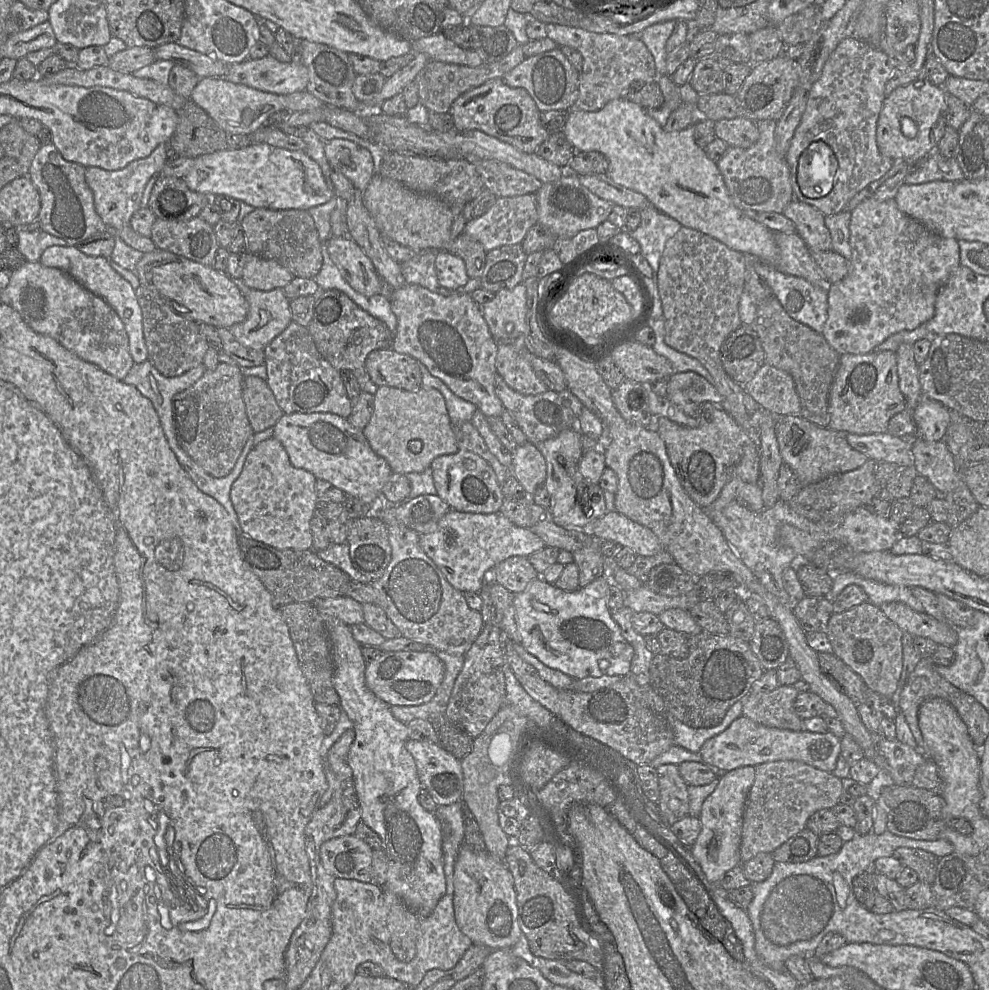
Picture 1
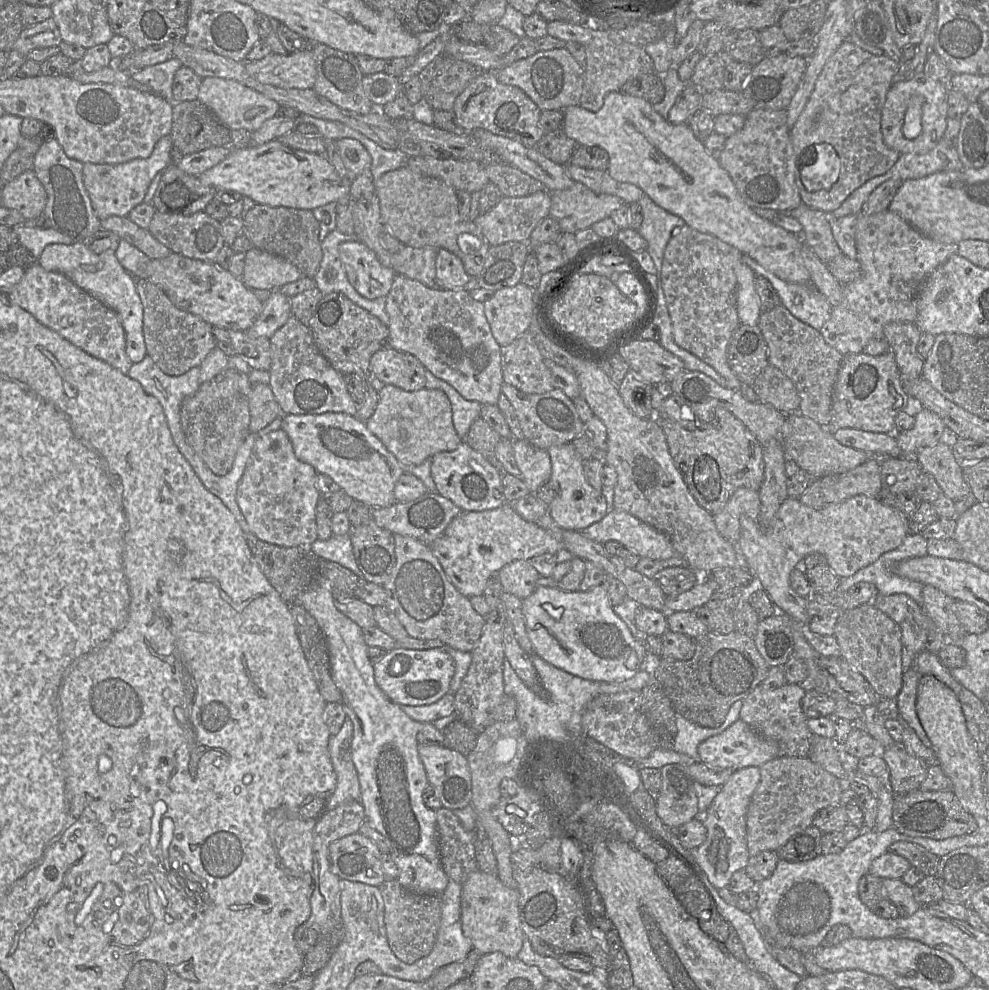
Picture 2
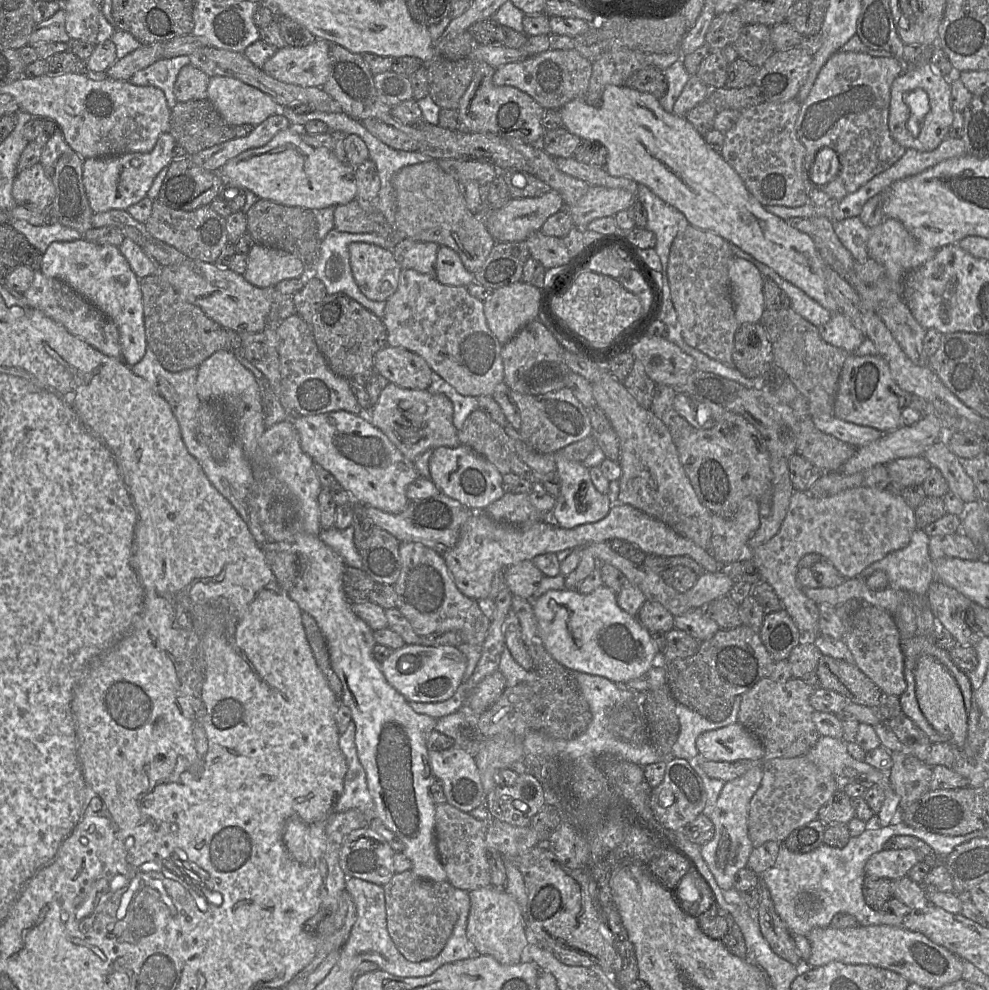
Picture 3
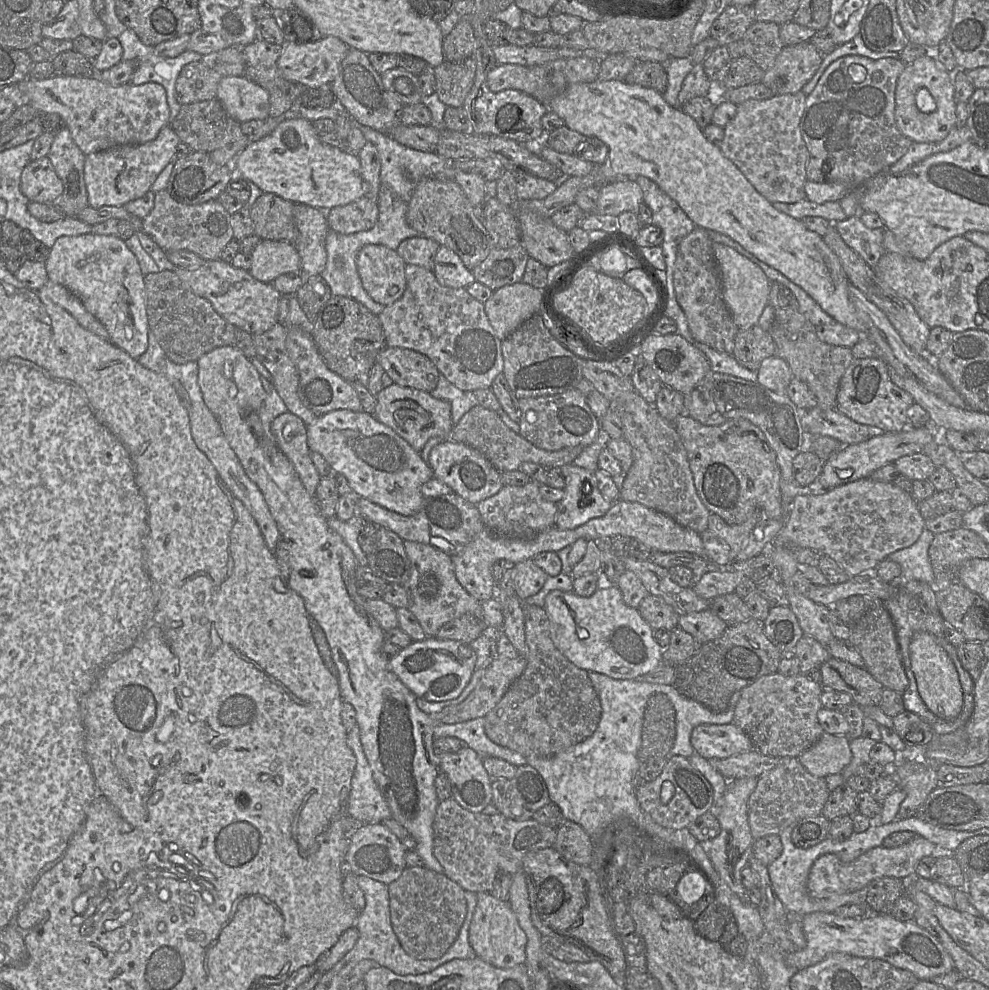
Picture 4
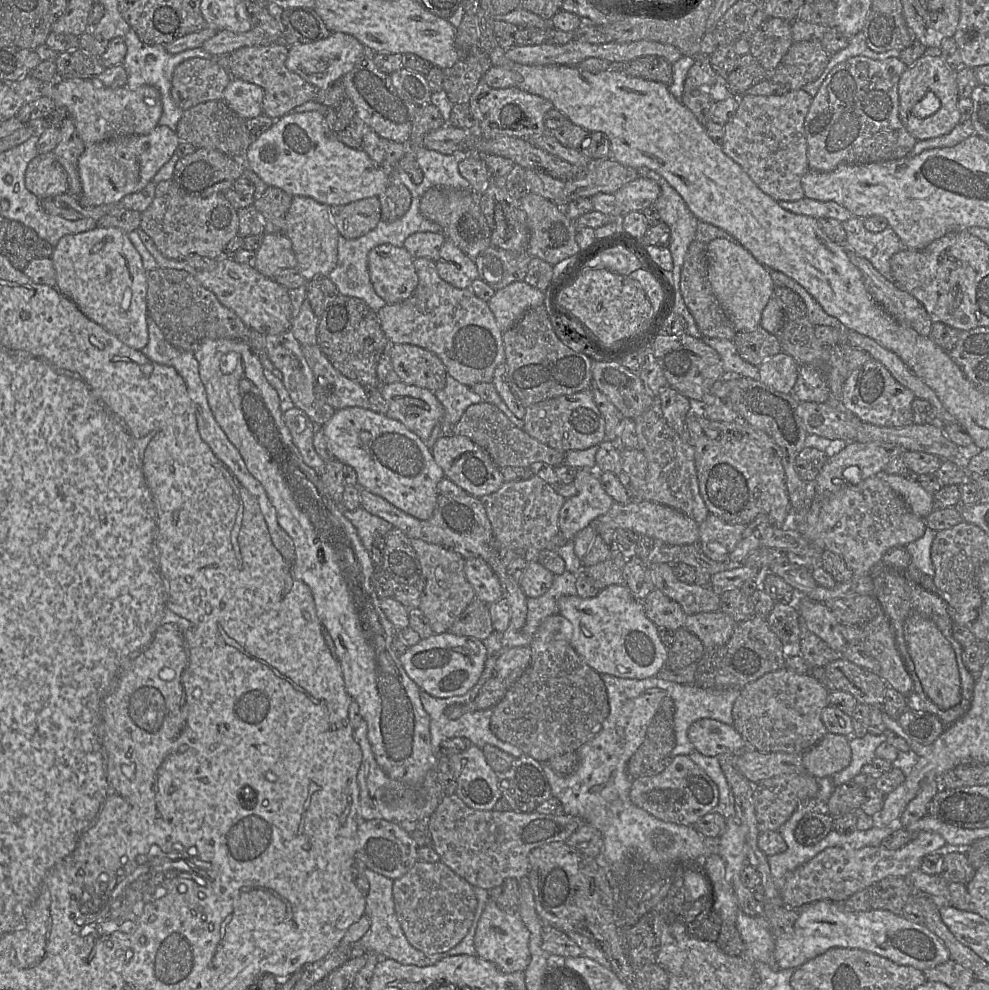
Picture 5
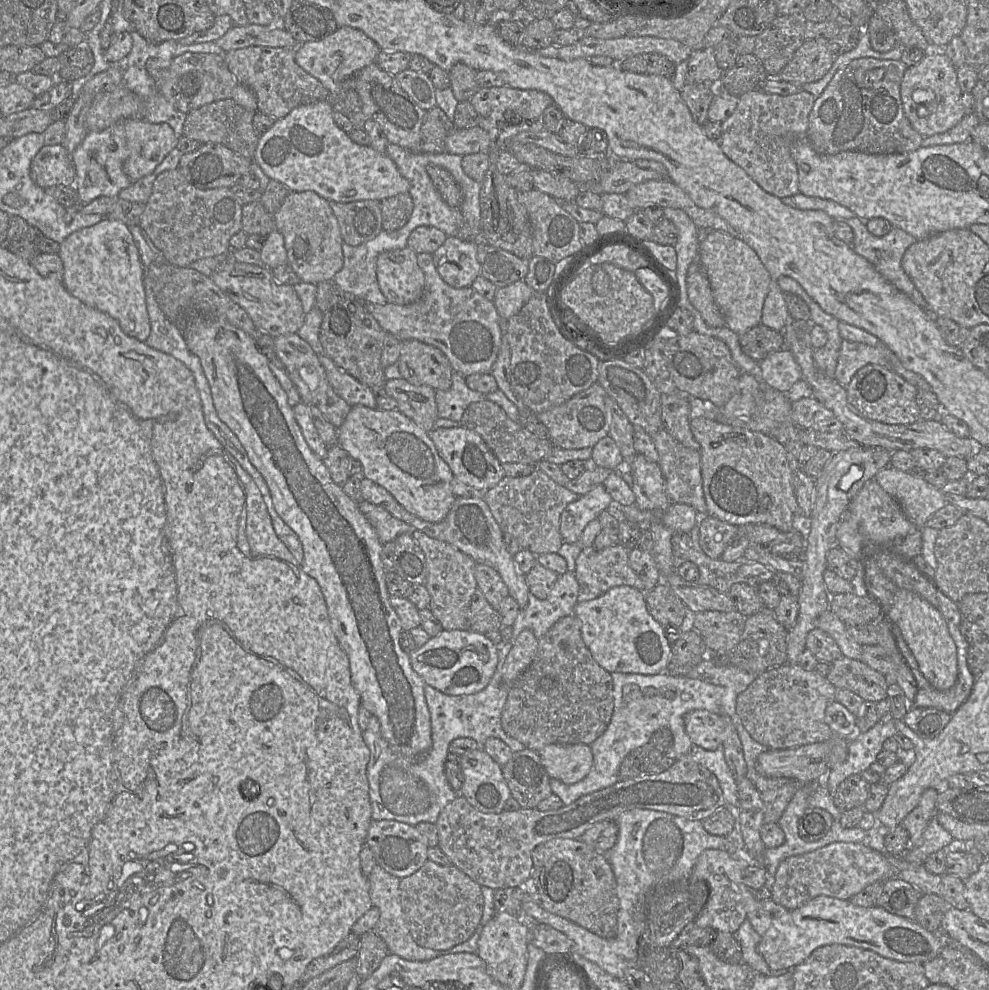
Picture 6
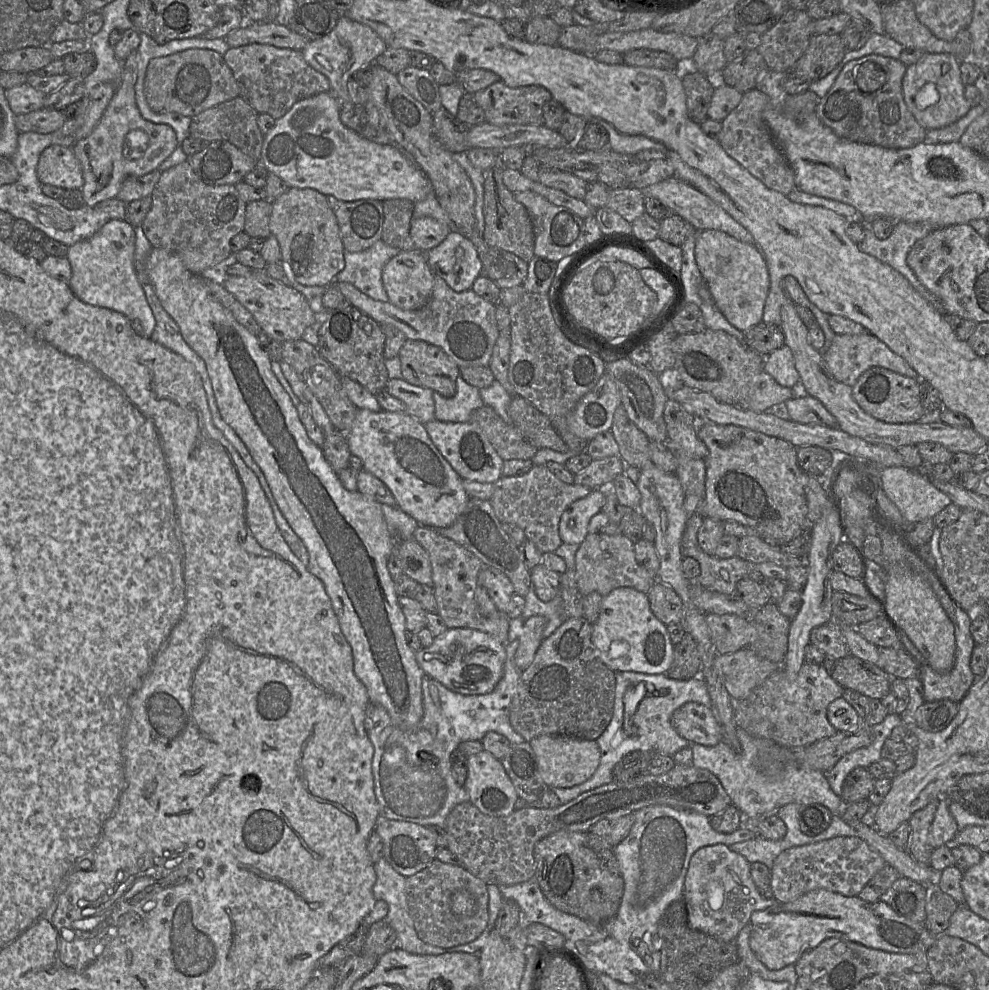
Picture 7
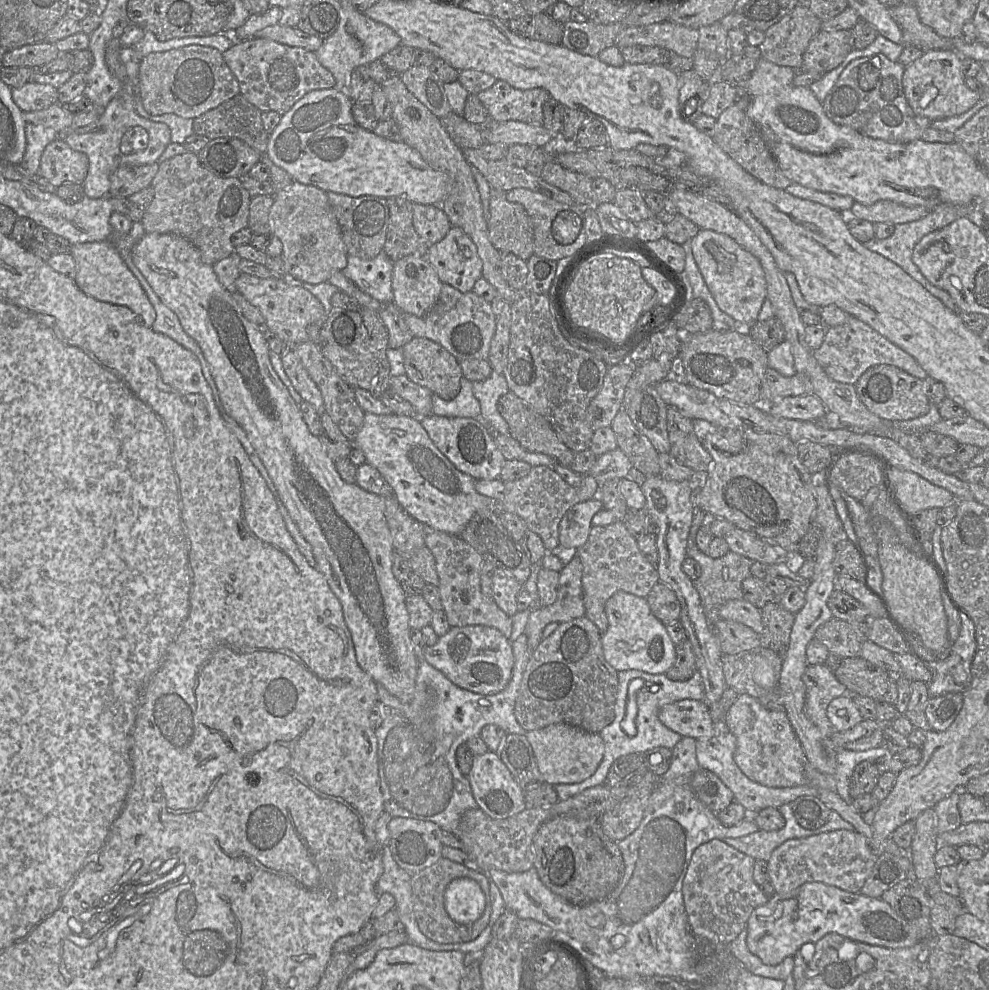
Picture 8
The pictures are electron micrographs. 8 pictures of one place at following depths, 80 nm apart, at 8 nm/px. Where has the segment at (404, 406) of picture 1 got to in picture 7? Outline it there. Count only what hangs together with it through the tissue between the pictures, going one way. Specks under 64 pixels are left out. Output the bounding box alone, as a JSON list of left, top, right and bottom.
[385,379,435,424]

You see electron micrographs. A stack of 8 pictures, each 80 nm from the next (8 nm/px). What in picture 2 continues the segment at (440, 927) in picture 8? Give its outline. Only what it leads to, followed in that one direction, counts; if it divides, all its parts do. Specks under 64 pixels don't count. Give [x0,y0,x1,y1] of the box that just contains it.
[378,879,442,964]

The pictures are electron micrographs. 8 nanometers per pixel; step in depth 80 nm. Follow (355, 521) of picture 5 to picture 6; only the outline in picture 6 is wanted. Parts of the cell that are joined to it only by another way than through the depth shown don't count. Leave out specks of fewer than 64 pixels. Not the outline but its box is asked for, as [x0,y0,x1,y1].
[358,500,414,544]

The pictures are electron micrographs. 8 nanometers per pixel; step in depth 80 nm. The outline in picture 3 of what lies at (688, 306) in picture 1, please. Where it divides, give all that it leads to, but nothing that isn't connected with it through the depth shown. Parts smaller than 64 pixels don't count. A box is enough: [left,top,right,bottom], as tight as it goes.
[667,225,740,368]

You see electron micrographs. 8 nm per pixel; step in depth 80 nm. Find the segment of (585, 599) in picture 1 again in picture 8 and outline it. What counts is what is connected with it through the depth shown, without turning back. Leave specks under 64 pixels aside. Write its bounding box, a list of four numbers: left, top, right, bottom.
[602,591,676,674]

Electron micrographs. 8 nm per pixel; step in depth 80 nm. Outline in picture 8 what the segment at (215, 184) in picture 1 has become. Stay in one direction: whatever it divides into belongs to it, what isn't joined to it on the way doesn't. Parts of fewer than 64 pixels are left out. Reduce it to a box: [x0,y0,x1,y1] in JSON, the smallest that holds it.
[266,88,451,205]

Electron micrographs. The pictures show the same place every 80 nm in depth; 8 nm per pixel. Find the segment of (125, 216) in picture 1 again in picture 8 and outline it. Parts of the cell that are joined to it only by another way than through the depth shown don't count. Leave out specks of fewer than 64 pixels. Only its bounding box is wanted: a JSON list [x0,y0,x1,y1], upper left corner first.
[63,49,171,199]

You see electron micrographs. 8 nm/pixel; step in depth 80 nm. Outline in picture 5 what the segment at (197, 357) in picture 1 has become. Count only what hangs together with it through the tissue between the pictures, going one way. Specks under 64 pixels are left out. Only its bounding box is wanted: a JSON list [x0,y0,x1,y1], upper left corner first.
[147,268,248,353]

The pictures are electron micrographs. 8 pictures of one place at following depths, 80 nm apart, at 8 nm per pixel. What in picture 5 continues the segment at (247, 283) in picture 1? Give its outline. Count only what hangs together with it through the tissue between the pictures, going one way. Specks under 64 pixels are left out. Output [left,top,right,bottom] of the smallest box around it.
[254,233,296,278]

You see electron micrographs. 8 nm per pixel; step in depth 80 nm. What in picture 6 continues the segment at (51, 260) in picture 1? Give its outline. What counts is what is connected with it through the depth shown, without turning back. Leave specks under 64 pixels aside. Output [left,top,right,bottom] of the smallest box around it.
[58,218,151,342]

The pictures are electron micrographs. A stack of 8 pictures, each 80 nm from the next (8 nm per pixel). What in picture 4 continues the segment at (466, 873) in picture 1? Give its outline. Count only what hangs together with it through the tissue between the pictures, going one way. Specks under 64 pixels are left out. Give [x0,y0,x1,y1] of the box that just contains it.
[469,892,526,969]

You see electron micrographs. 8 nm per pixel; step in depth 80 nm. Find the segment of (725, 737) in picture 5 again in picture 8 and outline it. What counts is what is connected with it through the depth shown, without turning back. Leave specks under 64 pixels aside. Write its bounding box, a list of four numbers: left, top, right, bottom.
[658,699,717,741]

